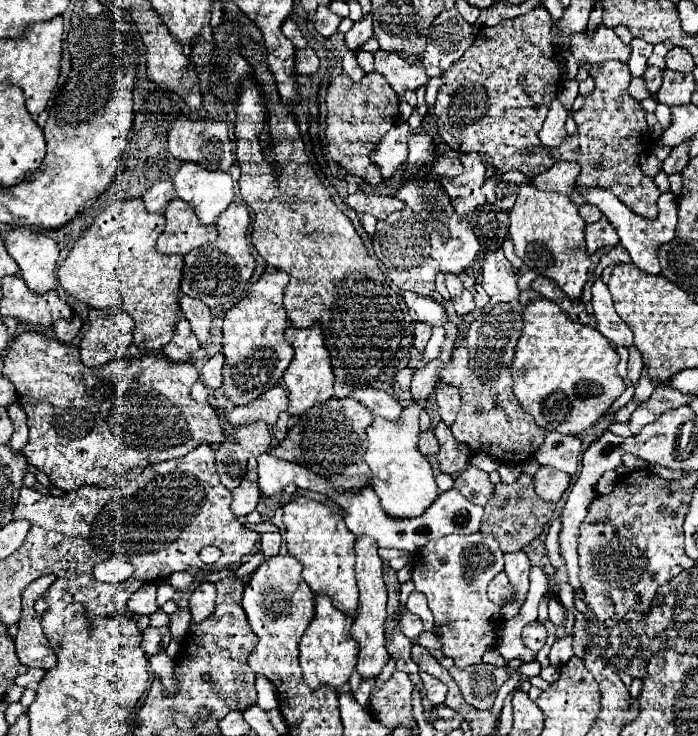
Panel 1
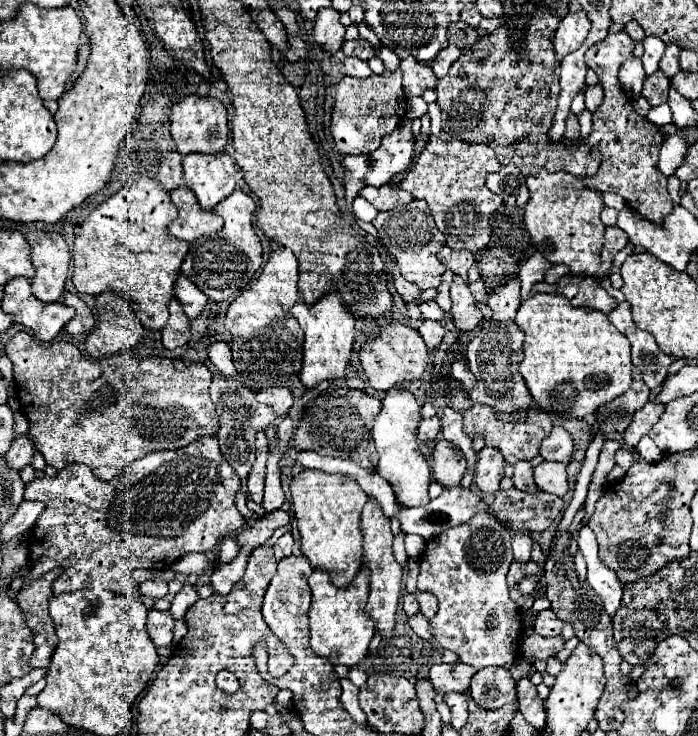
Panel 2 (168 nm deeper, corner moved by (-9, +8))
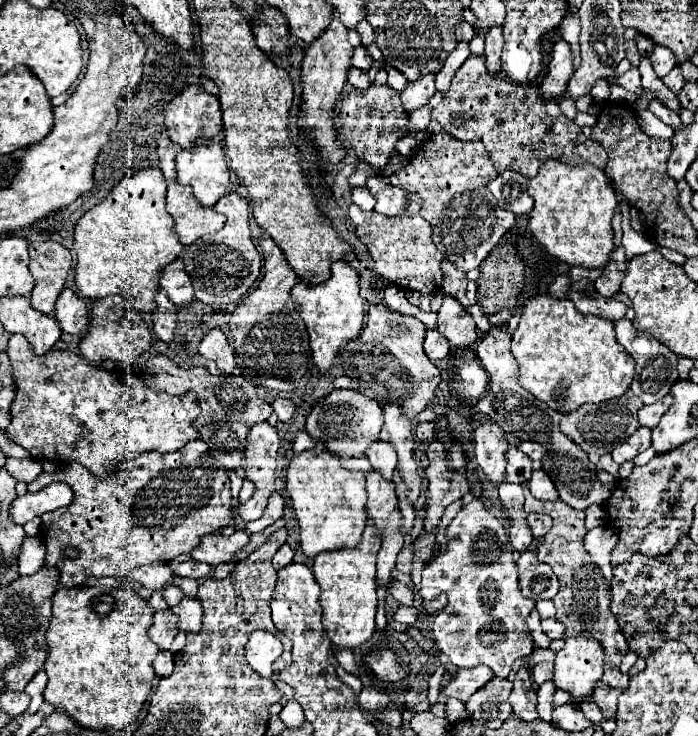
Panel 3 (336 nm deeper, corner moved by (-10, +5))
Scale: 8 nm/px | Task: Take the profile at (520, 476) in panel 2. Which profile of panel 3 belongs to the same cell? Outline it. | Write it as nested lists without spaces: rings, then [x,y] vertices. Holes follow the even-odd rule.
[[[526,491],[524,509],[528,513],[532,513],[532,511],[546,513],[554,521],[552,529],[544,535],[536,555],[540,561],[544,561],[552,567],[554,575],[560,581],[560,591],[554,597],[554,605],[556,605],[556,619],[566,625],[566,637],[578,637],[578,635],[594,637],[596,641],[602,643],[602,647],[606,651],[604,675],[596,683],[592,697],[598,703],[598,707],[602,709],[602,713],[612,719],[616,715],[616,701],[618,701],[620,693],[628,687],[628,681],[630,681],[630,675],[624,675],[620,671],[620,661],[628,651],[628,643],[616,623],[616,617],[610,611],[610,587],[608,587],[602,571],[594,565],[592,557],[584,549],[584,535],[588,533],[584,527],[586,515],[584,515],[584,511],[576,511],[560,501],[540,503],[528,491]]]

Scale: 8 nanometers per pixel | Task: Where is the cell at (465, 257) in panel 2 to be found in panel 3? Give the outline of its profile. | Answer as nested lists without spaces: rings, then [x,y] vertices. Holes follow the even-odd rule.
[[[444,261],[442,263],[442,273],[444,273],[444,279],[442,279],[442,285],[440,285],[440,291],[444,295],[450,295],[454,297],[456,301],[460,301],[460,305],[464,309],[470,307],[470,301],[466,297],[466,285],[468,285],[468,279],[466,279],[466,273],[452,267],[452,263]]]

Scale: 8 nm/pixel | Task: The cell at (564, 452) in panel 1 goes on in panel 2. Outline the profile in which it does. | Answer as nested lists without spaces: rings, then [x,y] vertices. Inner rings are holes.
[[[553,426],[551,434],[541,442],[539,450],[539,454],[545,460],[563,462],[563,464],[569,464],[573,460],[573,452],[575,452],[573,436],[563,426]]]

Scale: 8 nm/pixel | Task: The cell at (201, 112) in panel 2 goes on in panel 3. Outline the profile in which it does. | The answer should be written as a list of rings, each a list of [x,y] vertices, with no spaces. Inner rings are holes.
[[[190,85],[182,93],[178,93],[164,109],[164,125],[168,129],[168,137],[174,145],[182,149],[192,149],[192,143],[198,137],[216,137],[222,131],[222,111],[216,95],[206,93],[200,85]]]

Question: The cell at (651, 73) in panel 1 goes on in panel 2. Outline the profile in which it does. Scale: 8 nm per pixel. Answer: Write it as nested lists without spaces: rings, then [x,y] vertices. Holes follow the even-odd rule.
[[[663,70],[653,72],[651,76],[647,76],[645,84],[643,84],[643,96],[649,100],[649,104],[663,104],[667,102],[667,92],[669,92],[671,82],[667,80],[667,76],[663,74]]]

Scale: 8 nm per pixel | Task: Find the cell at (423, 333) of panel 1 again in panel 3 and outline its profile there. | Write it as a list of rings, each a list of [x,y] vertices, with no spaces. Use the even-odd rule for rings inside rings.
[[[432,329],[432,331],[426,331],[424,351],[426,351],[426,355],[428,355],[432,361],[436,361],[436,359],[444,359],[444,357],[448,355],[450,345],[448,345],[448,341],[446,341],[436,329]]]

